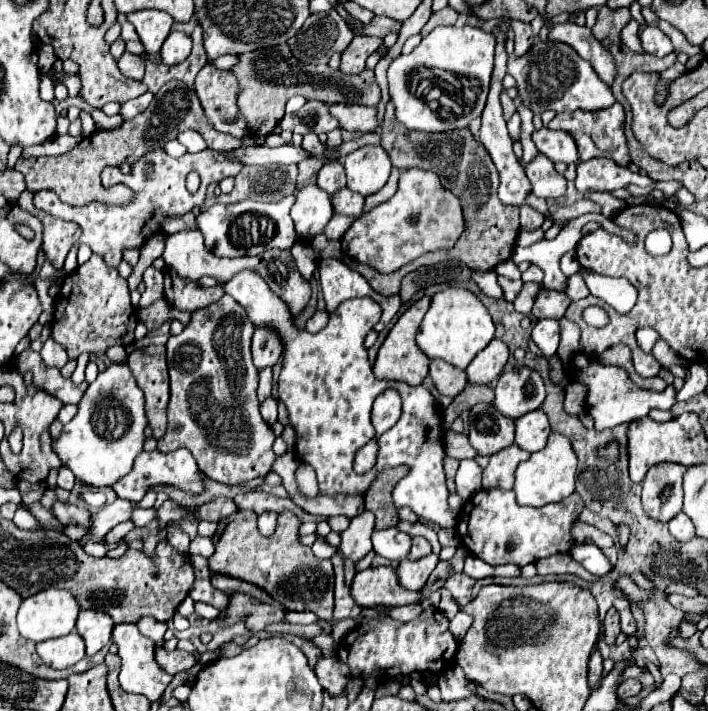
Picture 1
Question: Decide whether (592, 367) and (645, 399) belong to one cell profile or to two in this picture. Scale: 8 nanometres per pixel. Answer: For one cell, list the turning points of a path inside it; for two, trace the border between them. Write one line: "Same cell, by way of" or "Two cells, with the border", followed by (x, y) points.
Same cell, by way of (620, 387)

